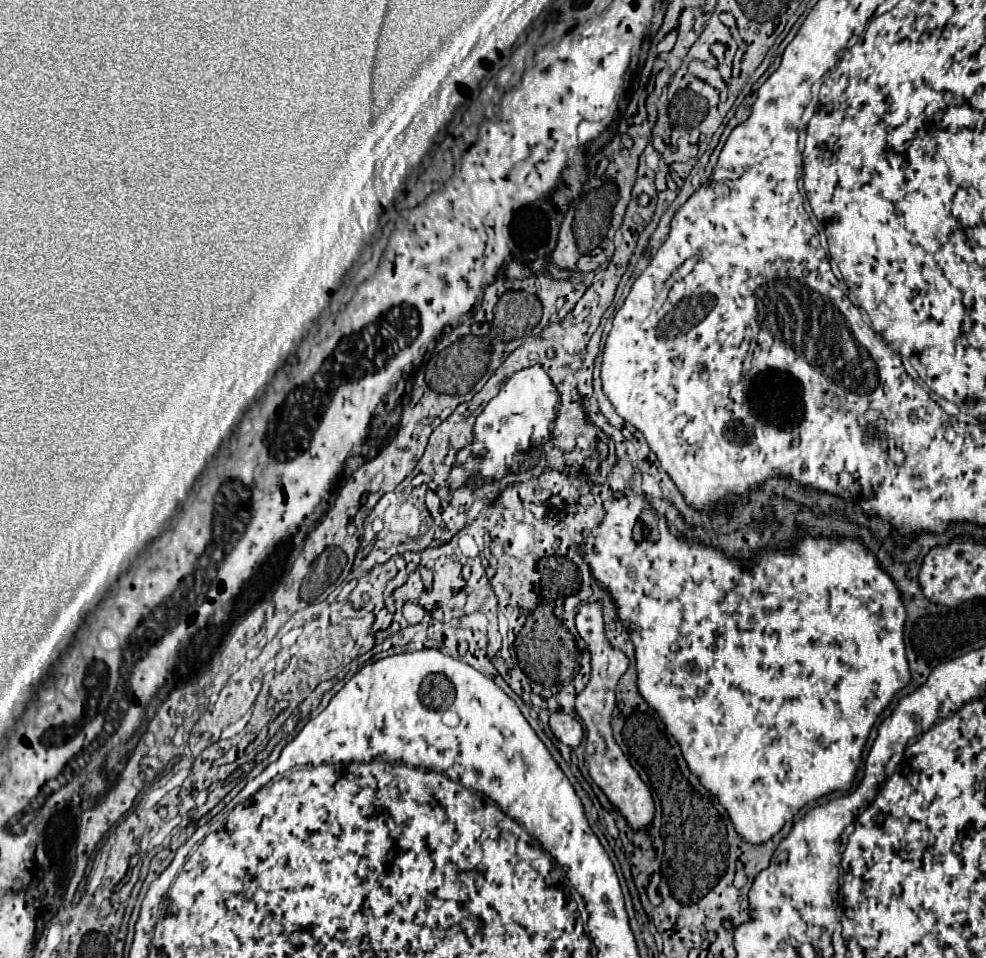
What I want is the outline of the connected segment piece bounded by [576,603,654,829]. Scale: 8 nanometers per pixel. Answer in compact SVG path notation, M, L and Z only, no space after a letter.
M590 603L590 605L580 607L580 611L576 615L576 629L578 629L580 637L584 639L584 643L588 643L588 651L590 651L590 659L592 659L590 683L576 697L576 713L582 717L582 721L586 725L586 767L588 767L592 781L604 791L608 801L618 807L618 811L626 817L630 827L642 829L654 817L654 801L652 801L652 795L650 795L650 789L646 787L646 783L640 779L636 769L630 765L630 761L624 757L624 753L616 745L616 741L612 737L612 727L610 727L610 715L616 705L614 689L628 667L628 659L622 651L614 649L608 643L608 639L604 635L600 603Z

